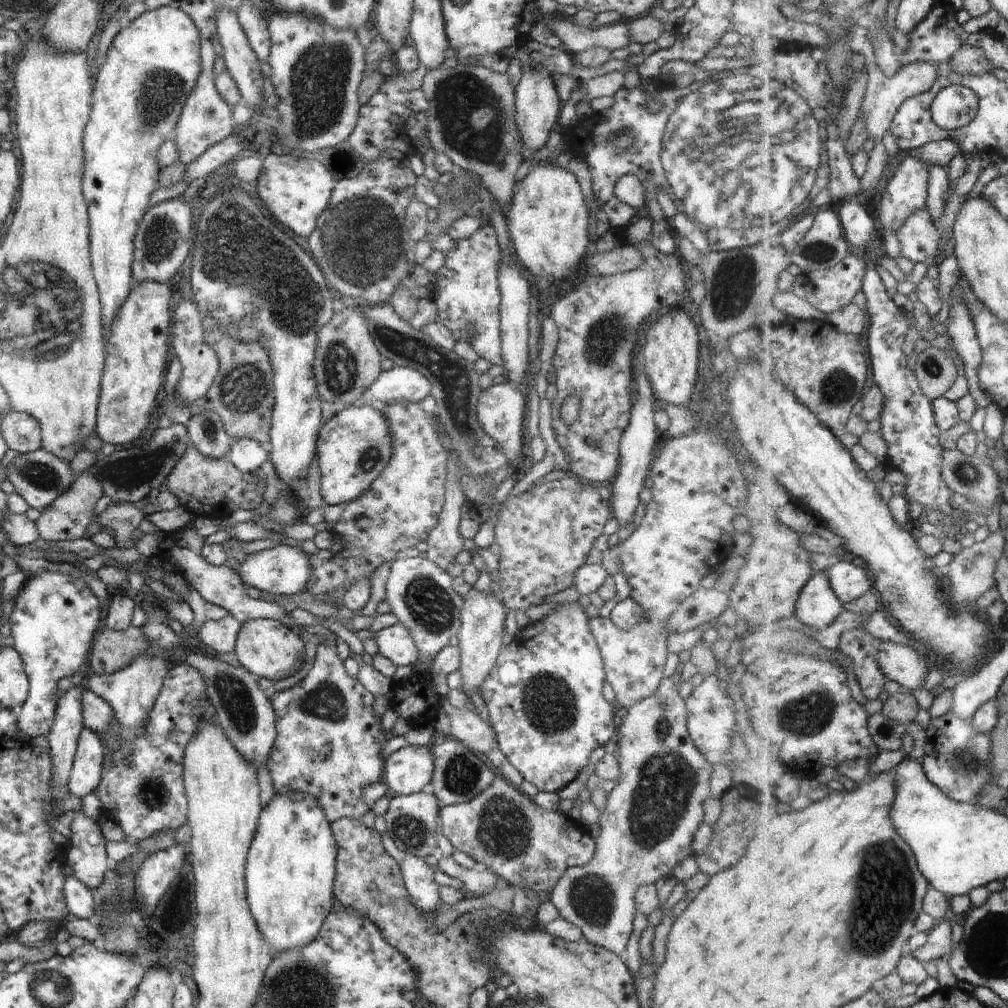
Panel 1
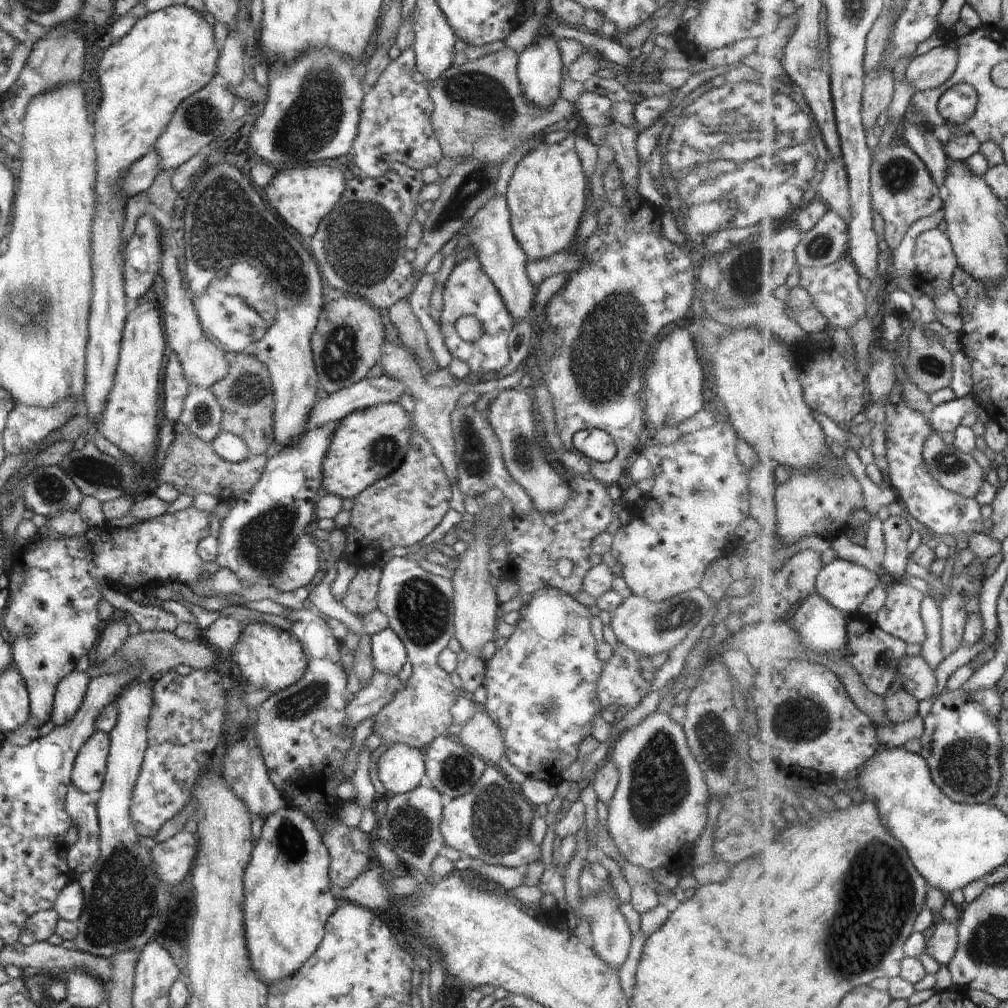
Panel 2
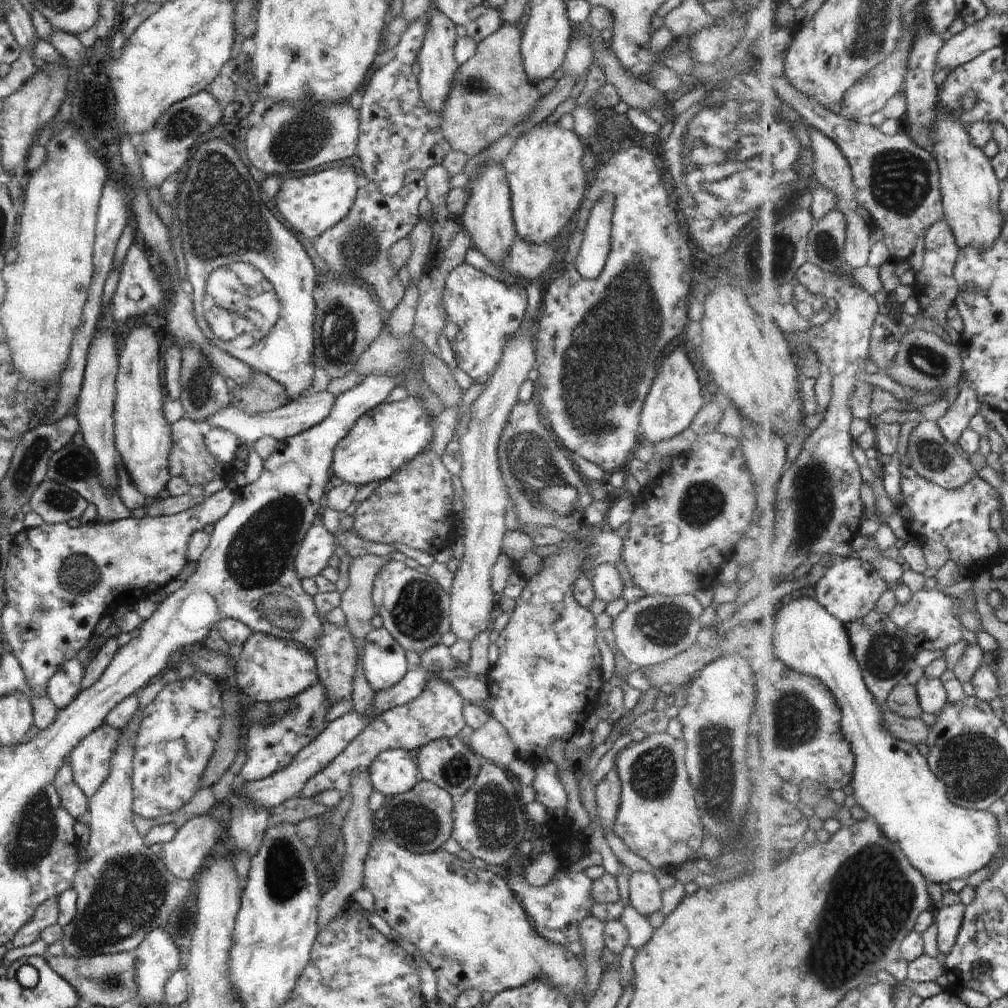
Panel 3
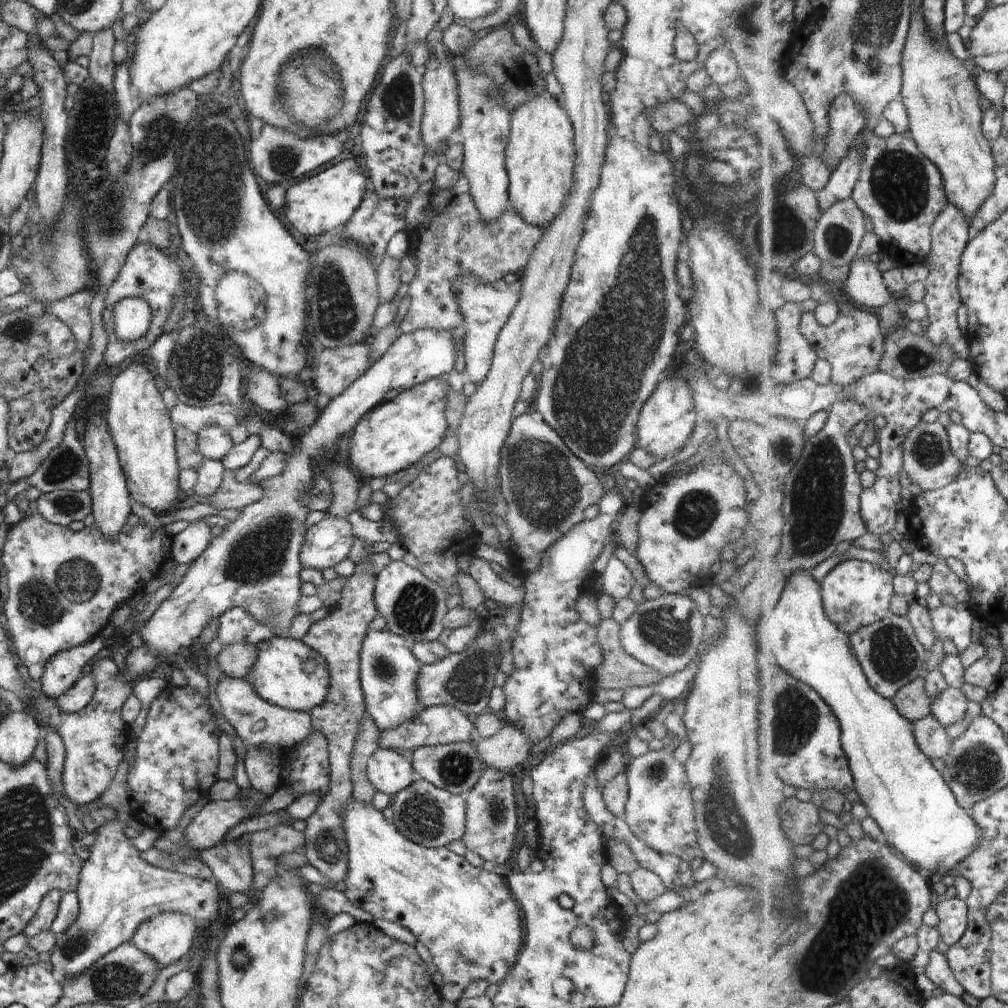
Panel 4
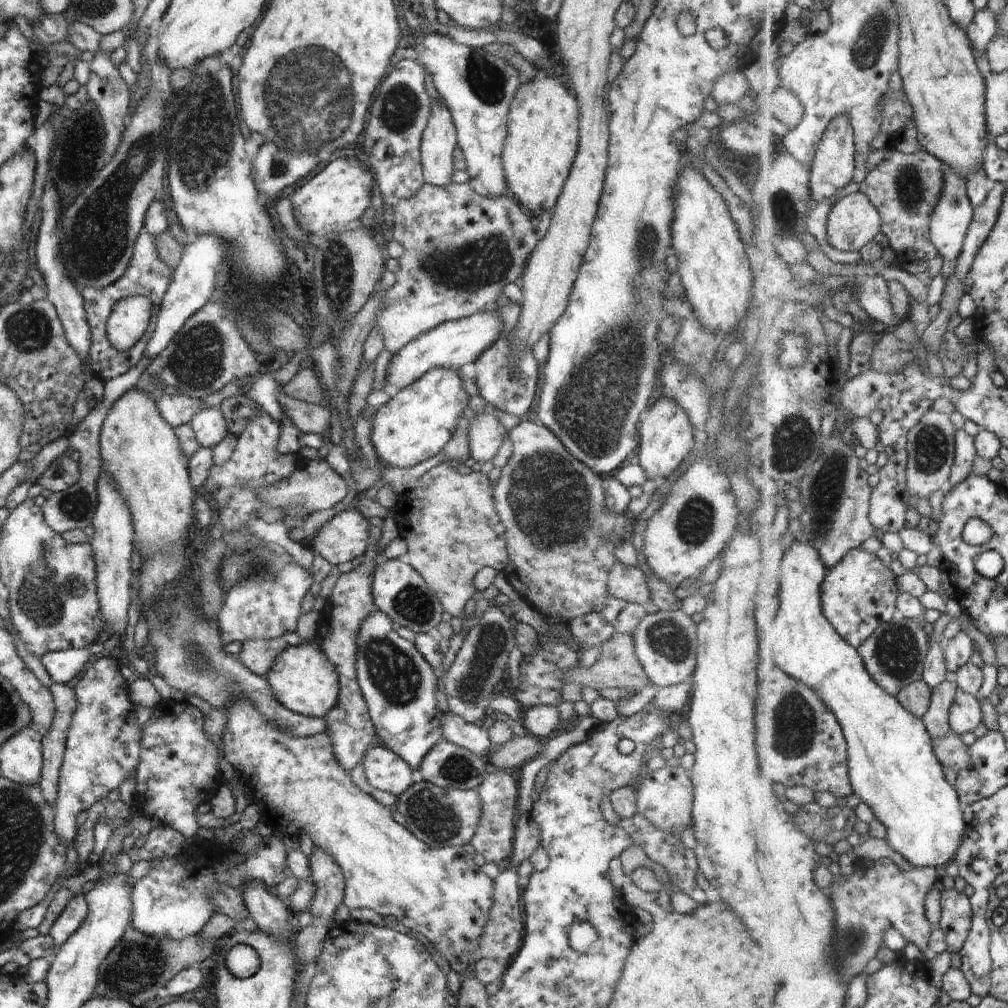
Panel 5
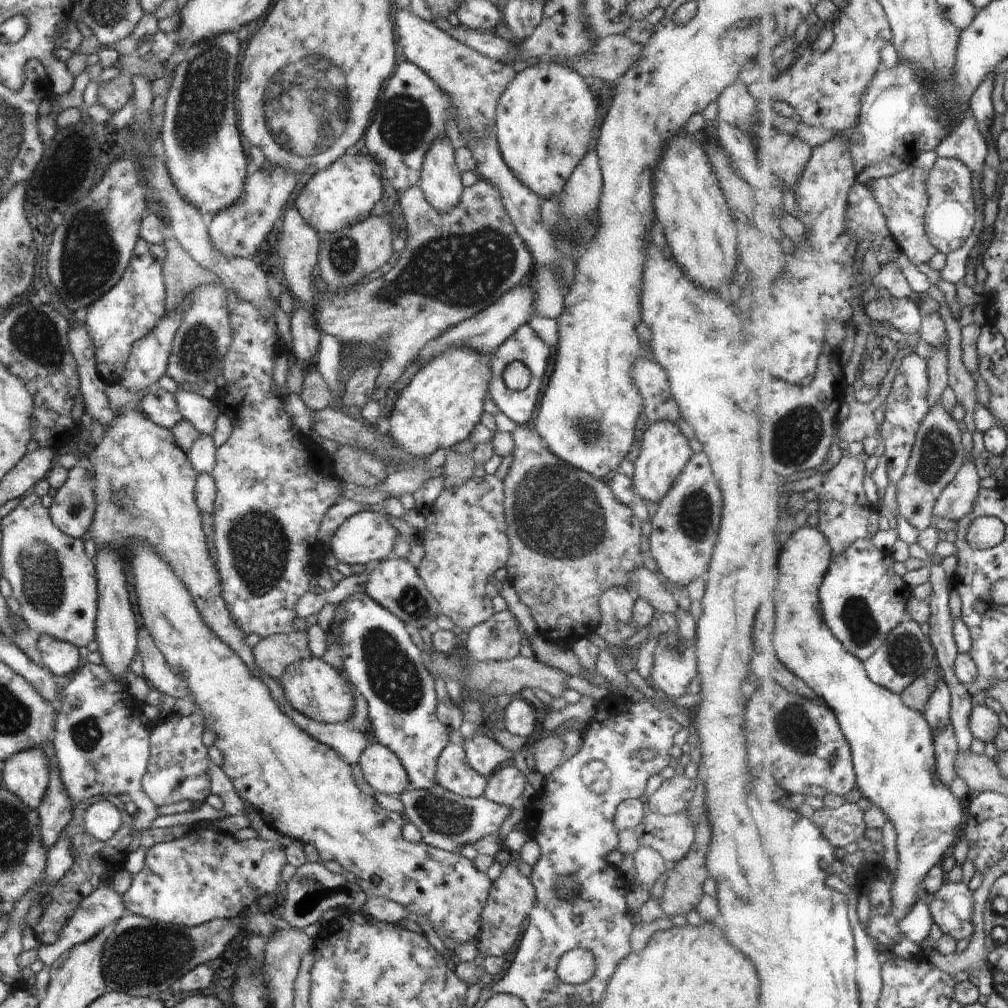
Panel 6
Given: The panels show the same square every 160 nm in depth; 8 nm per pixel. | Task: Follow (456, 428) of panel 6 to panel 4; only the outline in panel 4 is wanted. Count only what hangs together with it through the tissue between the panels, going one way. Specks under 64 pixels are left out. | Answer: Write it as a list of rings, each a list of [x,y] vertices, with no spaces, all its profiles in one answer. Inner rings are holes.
[[[447,378],[427,380],[418,386],[400,391],[393,400],[383,401],[370,412],[361,416],[360,422],[353,428],[353,435],[349,443],[350,450],[347,454],[351,469],[361,481],[396,474],[418,462],[425,454],[432,452],[434,448],[438,448],[448,428],[445,419],[445,398],[448,387],[450,385]]]

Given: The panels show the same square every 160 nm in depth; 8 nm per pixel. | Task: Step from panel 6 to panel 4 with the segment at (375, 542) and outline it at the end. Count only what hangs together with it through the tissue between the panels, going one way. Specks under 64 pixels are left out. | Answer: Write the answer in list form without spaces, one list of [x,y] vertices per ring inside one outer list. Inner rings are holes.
[[[330,515],[308,528],[303,537],[299,554],[302,566],[321,571],[348,556],[355,536],[348,520]]]

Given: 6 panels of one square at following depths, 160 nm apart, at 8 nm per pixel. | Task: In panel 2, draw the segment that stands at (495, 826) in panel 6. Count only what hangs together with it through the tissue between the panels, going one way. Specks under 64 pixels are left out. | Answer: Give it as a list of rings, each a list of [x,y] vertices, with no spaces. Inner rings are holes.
[[[418,785],[410,792],[387,800],[386,814],[378,820],[372,836],[386,844],[392,852],[396,852],[398,859],[407,869],[426,879],[432,872],[432,860],[440,855],[441,848],[445,845],[439,829],[442,819],[442,795],[434,788]]]

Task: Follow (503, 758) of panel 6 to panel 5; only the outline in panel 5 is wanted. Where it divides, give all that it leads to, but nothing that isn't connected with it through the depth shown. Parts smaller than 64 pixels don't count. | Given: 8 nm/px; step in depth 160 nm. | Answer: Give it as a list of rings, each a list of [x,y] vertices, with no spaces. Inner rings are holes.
[[[441,711],[439,723],[443,730],[442,739],[459,747],[464,747],[482,758],[488,758],[488,754],[494,746],[488,738],[487,732],[481,730],[480,723],[467,723],[458,715],[446,714]]]

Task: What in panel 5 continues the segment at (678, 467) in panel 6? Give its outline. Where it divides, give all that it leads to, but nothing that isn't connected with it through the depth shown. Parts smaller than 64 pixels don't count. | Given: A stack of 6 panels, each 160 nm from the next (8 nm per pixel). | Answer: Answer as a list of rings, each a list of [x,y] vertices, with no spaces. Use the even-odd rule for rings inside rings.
[[[657,395],[652,406],[642,415],[638,429],[639,446],[636,450],[640,458],[640,466],[646,471],[649,478],[662,481],[663,476],[673,472],[679,464],[696,448],[693,432],[688,415],[673,398],[666,395]]]

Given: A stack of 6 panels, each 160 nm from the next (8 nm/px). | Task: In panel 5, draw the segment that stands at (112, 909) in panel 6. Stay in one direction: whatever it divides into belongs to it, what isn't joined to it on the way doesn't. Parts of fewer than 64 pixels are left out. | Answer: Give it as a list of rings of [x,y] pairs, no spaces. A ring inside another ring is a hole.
[[[74,895],[50,929],[49,935],[53,938],[56,948],[61,947],[80,928],[87,914],[88,905],[83,895]]]

